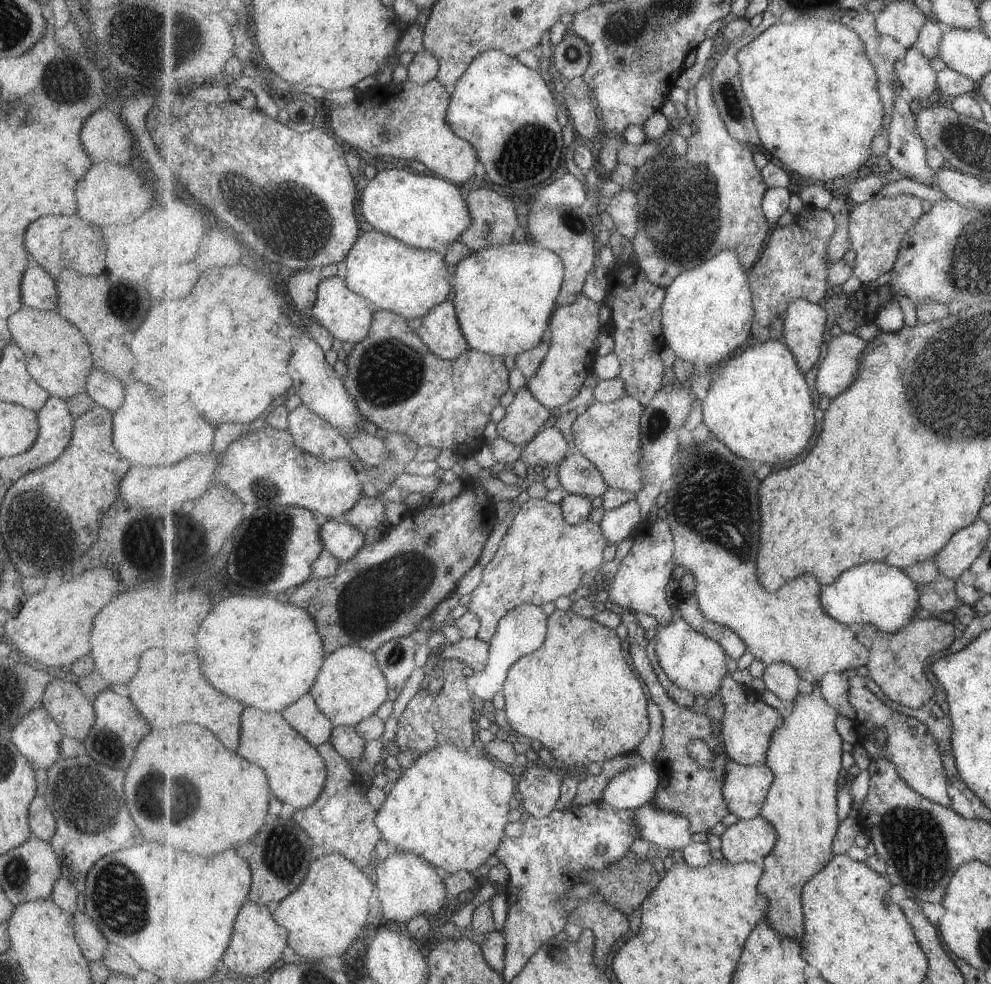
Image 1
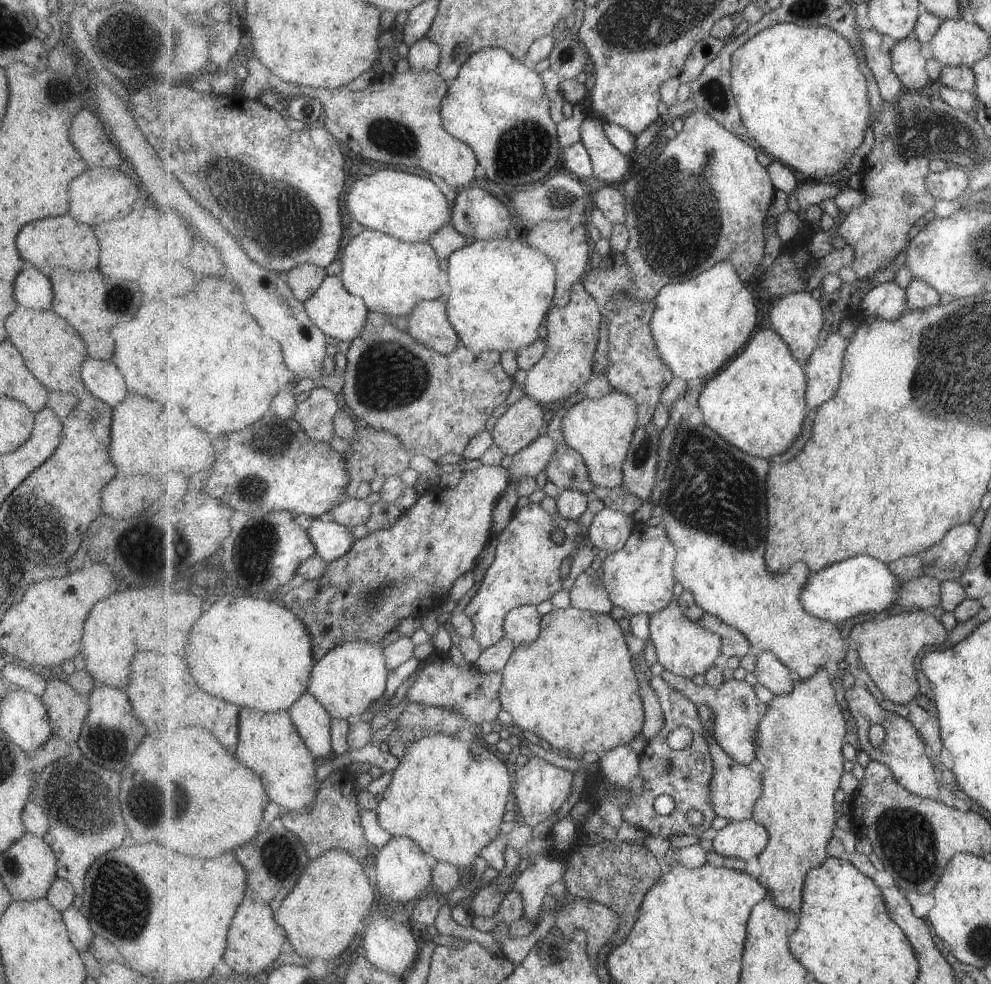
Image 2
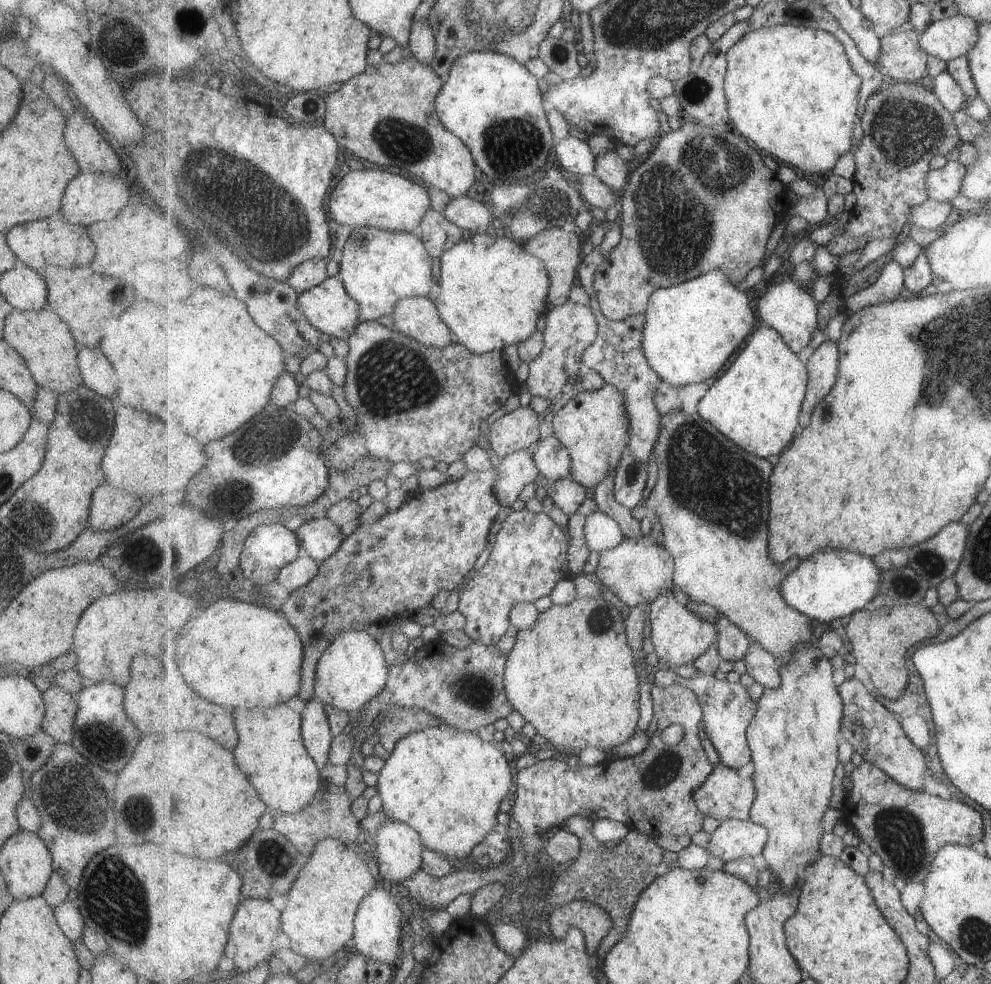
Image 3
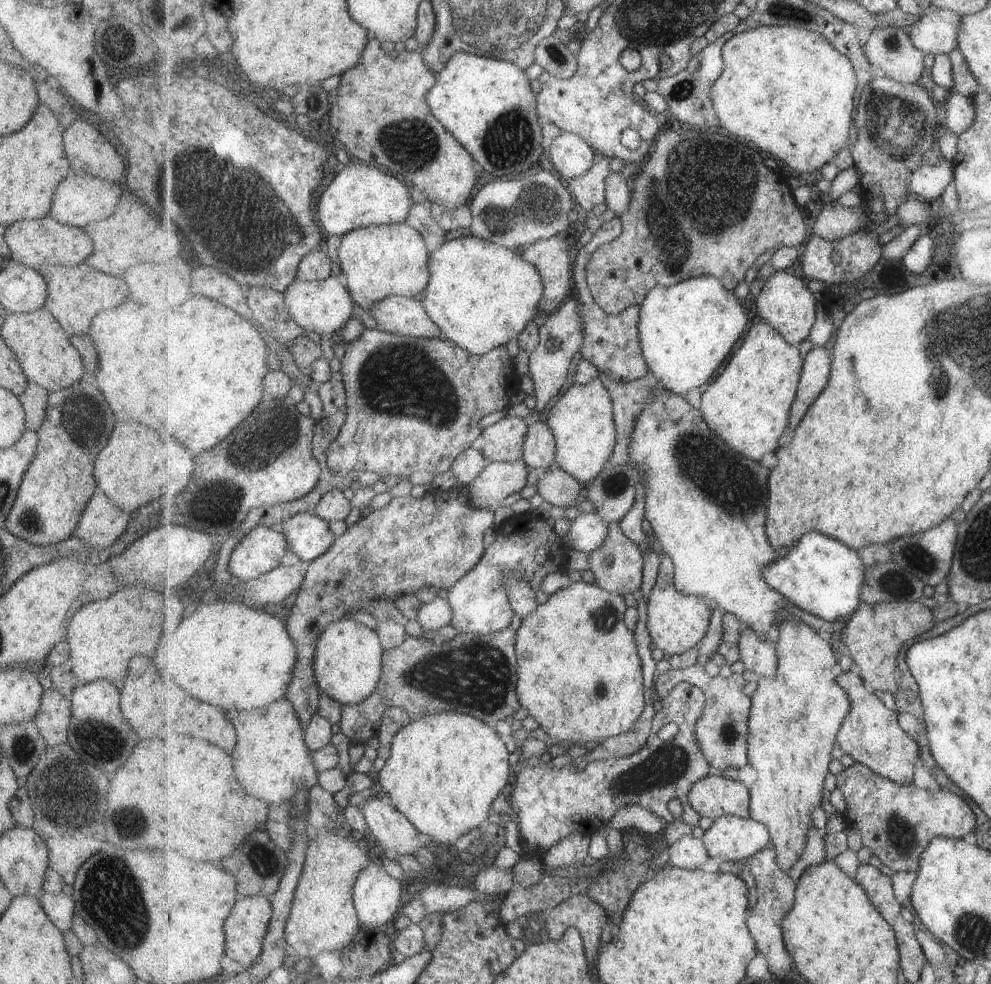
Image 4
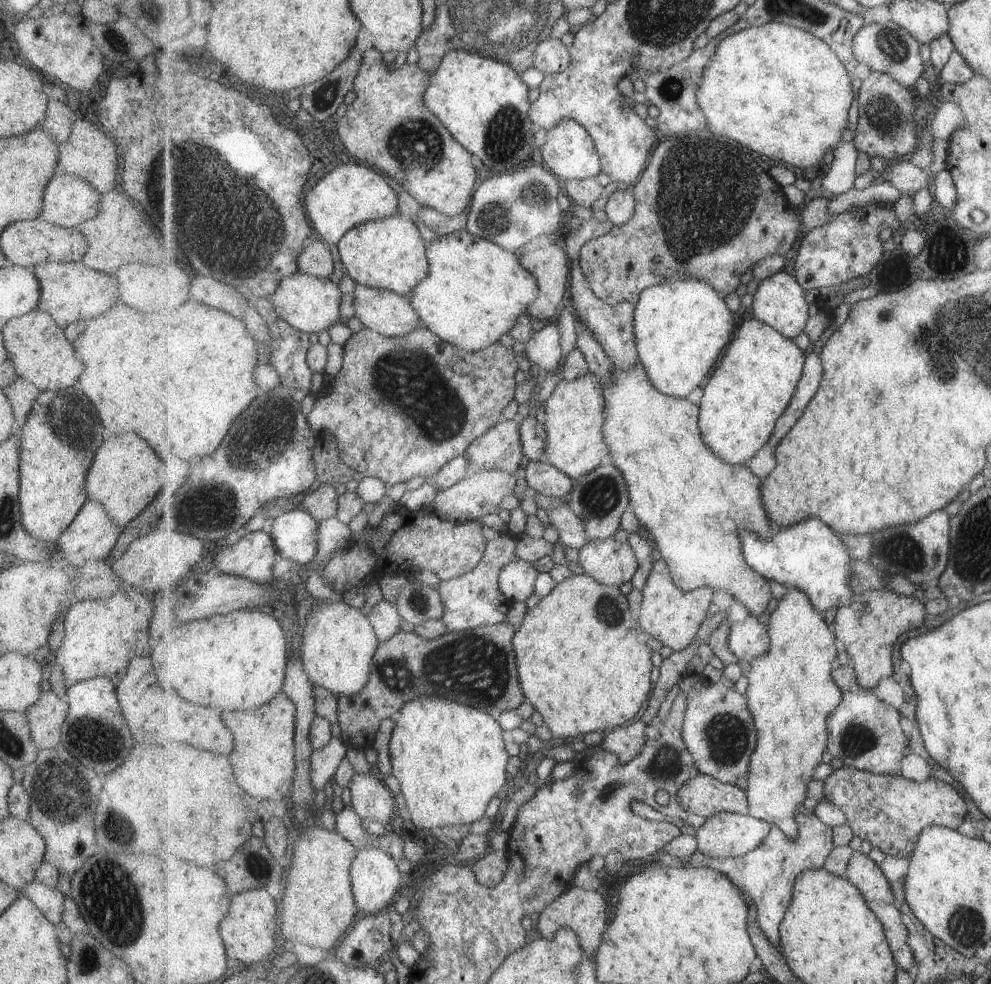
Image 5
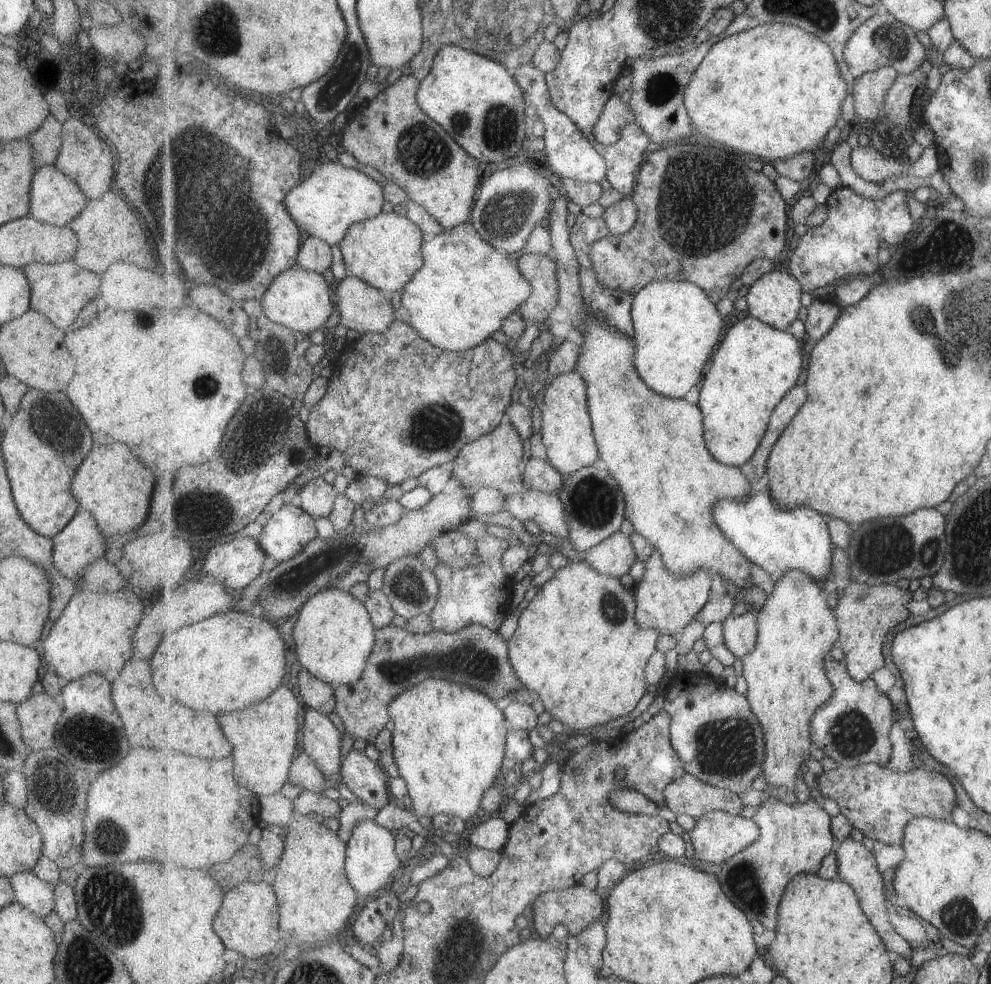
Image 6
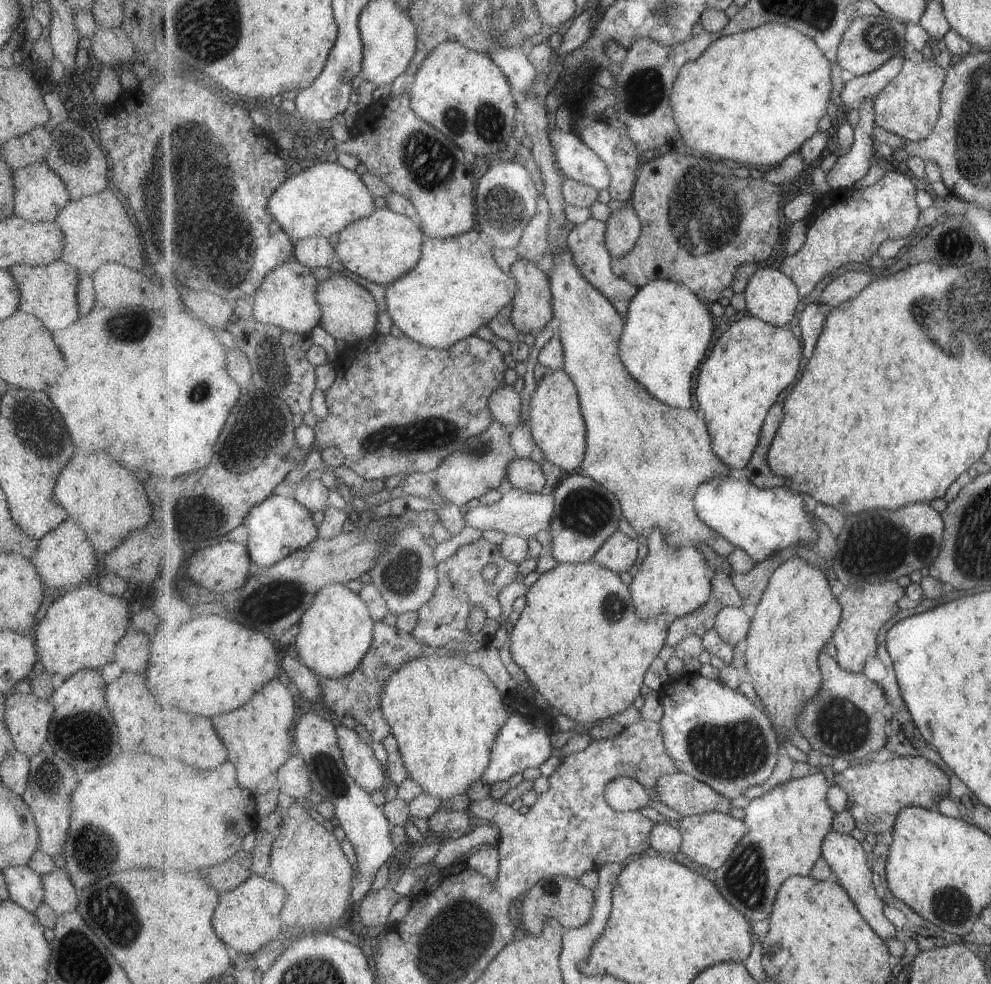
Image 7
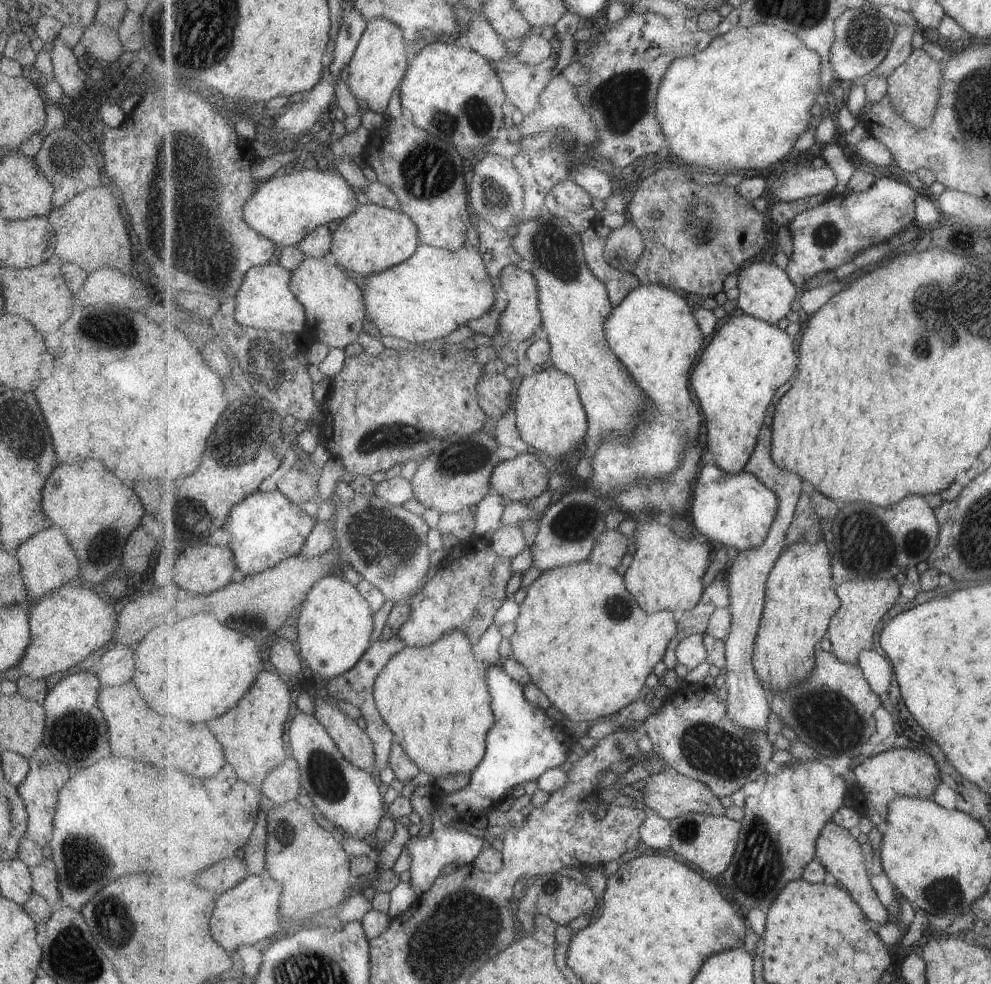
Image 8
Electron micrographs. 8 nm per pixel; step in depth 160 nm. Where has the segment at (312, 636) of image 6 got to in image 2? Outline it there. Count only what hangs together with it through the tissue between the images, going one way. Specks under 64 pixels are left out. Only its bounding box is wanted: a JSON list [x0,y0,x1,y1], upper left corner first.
[308,641,389,721]

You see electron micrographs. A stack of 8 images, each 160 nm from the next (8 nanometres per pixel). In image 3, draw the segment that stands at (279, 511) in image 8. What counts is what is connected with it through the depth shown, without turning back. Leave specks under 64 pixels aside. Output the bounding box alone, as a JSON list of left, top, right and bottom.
[294,517,345,563]

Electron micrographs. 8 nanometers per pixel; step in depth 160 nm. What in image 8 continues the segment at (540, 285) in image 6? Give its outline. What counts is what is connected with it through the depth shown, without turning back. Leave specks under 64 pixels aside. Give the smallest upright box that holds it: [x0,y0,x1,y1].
[498,265,543,346]

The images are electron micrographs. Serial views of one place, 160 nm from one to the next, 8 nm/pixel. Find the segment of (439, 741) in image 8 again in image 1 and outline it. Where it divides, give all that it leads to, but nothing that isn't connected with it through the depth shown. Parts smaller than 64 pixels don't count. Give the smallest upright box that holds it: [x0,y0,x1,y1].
[376,744,515,874]

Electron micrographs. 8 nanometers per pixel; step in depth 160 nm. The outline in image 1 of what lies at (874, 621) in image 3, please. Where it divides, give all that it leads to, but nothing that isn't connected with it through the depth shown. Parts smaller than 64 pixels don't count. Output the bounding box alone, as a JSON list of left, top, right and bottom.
[857,617,959,709]

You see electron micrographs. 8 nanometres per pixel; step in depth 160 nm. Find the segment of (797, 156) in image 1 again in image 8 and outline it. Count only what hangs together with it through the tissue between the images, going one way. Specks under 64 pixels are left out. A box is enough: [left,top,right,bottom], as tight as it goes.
[657,25,822,174]

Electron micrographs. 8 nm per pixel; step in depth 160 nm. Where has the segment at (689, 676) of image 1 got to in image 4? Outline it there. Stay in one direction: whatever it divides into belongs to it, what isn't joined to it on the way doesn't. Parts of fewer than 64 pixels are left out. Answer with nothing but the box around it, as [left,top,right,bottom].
[646,552,713,657]

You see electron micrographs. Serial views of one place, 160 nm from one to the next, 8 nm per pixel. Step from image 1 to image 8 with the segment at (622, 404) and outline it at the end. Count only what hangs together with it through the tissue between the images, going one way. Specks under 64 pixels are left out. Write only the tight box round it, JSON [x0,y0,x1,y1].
[515,366,588,458]

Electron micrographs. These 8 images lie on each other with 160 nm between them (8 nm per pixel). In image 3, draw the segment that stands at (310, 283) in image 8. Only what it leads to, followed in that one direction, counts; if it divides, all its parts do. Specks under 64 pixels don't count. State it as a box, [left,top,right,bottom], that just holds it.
[392,297,456,349]

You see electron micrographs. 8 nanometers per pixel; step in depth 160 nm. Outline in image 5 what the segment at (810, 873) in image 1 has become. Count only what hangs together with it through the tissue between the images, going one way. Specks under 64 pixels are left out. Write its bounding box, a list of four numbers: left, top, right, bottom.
[745,588,844,840]

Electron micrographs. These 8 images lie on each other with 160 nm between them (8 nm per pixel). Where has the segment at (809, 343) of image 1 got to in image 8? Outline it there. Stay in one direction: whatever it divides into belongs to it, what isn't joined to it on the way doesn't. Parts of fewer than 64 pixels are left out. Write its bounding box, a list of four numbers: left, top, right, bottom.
[738,262,799,325]

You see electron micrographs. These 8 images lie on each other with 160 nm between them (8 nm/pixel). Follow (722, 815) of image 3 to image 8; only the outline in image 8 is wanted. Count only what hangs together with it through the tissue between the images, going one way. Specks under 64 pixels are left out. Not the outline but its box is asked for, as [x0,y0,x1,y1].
[641,772,727,820]

